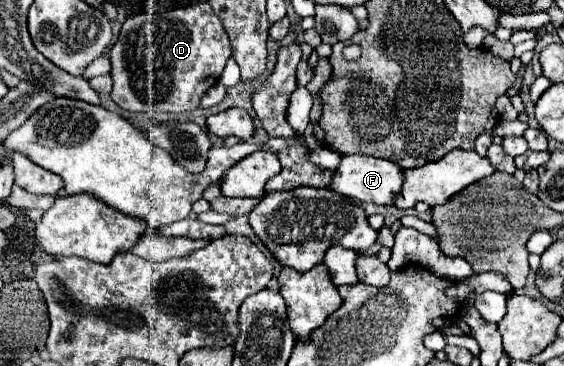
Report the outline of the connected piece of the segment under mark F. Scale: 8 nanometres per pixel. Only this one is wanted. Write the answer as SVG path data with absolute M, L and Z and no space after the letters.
M347 155L341 159L339 167L335 167L335 177L331 179L331 189L339 195L345 195L355 201L377 203L377 205L391 205L393 197L399 193L403 185L403 169L397 163L379 157L367 155Z

